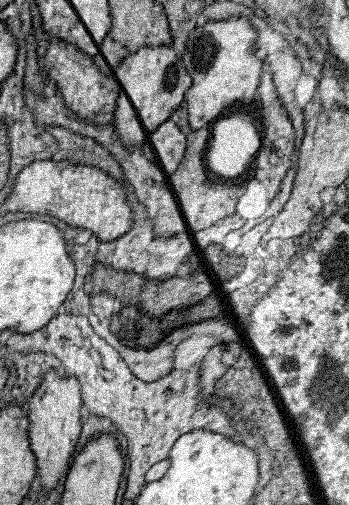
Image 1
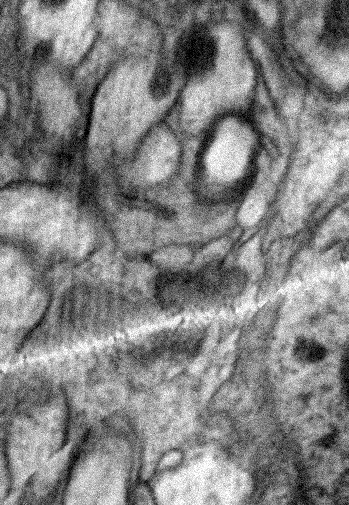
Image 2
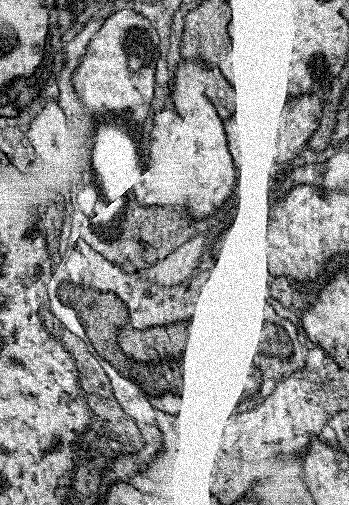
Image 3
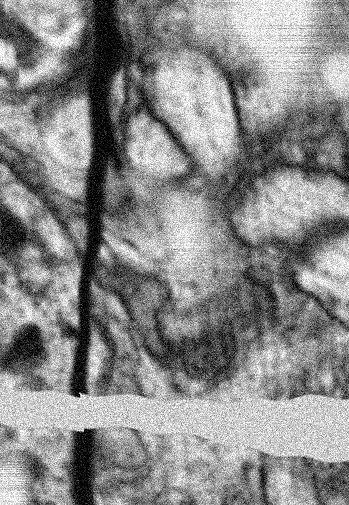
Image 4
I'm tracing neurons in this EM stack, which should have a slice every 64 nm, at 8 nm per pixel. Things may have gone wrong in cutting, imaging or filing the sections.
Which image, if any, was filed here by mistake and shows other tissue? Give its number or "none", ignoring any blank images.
none

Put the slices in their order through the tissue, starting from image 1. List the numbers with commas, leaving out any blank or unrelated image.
1, 2, 4, 3

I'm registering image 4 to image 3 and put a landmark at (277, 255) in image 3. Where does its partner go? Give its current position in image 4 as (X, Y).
(265, 230)

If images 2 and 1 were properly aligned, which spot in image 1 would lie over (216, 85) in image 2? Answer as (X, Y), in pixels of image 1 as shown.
(217, 89)

